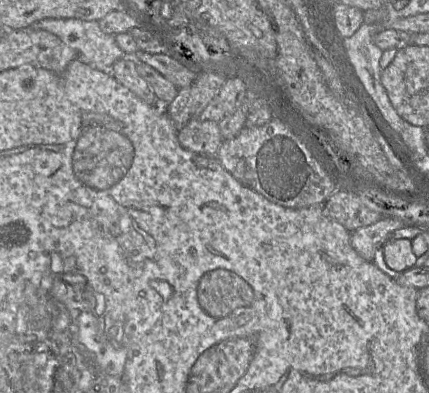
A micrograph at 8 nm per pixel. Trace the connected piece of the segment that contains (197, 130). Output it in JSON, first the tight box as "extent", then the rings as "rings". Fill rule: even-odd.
{"extent":[178,120,222,157],"rings":[[[191,120],[178,131],[180,145],[207,157],[217,157],[222,143],[219,124],[211,120]]]}

